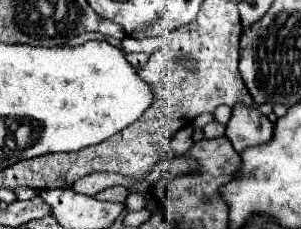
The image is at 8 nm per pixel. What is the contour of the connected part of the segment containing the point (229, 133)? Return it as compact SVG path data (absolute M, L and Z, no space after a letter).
M234 105L232 117L226 125L226 137L232 141L234 149L240 153L246 147L262 145L272 139L274 125L268 121L266 115L258 111L254 105Z

